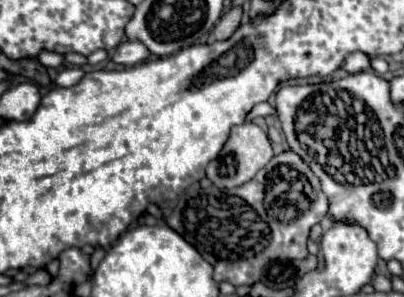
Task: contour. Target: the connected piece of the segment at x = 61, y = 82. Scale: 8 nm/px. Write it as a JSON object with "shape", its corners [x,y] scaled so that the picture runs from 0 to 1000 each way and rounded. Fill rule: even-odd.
{"shape":[[[156,229],[136,269],[141,290],[151,296],[171,296],[171,290],[186,290],[191,276],[200,276],[200,263],[210,256],[210,242],[200,229]]]}

